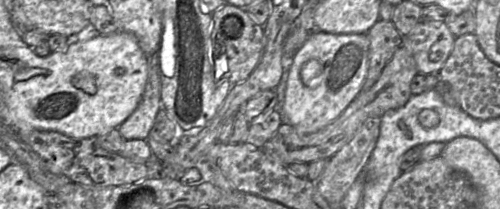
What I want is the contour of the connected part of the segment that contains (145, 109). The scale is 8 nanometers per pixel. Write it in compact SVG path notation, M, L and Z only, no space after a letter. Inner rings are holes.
M160 53L149 57L148 81L140 103L134 112L119 126L125 140L144 139L150 135L161 103Z

